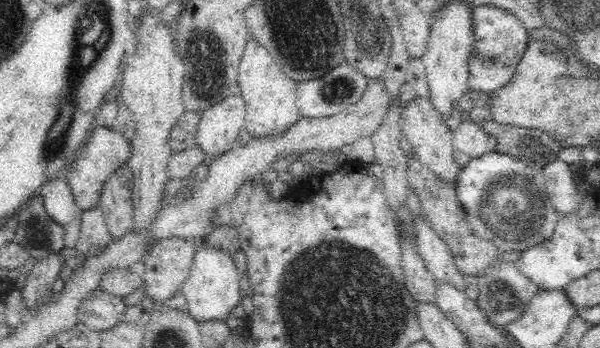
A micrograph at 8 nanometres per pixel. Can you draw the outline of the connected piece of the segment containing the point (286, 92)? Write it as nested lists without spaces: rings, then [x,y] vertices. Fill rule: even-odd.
[[[250,35],[240,60],[238,83],[246,106],[244,132],[250,138],[284,134],[301,117],[296,105],[297,82],[289,78],[275,64],[269,50]]]

